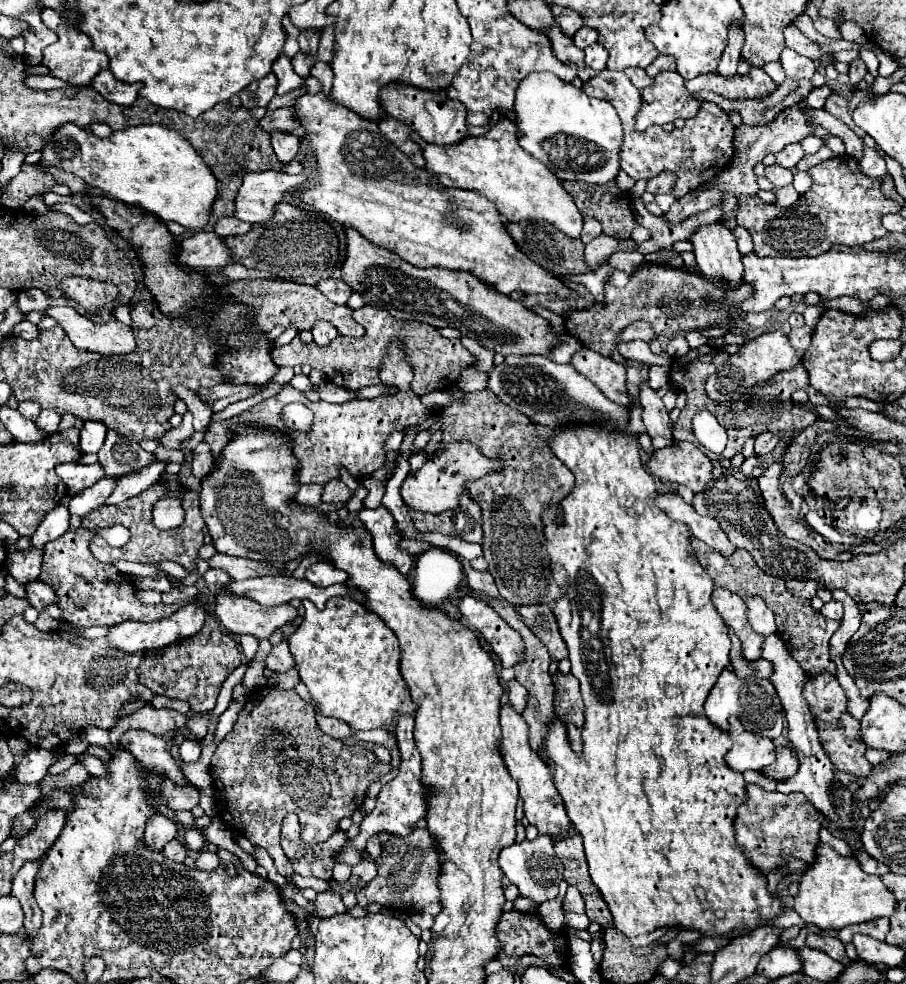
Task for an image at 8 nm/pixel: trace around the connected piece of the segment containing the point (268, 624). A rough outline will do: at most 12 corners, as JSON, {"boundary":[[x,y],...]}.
{"boundary":[[220,590],[214,614],[230,634],[260,640],[296,618],[284,604],[266,610]]}

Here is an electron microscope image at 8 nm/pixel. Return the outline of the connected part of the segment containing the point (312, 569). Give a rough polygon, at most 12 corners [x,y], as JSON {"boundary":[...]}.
{"boundary":[[314,562],[306,578],[314,586],[344,584],[348,574],[330,562]]}

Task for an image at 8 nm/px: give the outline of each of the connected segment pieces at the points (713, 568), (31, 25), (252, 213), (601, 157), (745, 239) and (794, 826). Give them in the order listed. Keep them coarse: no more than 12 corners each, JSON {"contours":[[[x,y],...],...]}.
{"contours":[[[692,538],[716,588],[762,596],[792,658],[834,672],[828,640],[838,620],[796,598],[746,550],[724,558]],[[28,12],[24,60],[42,64],[42,50],[58,36],[42,24],[40,14]],[[276,170],[244,174],[234,216],[270,220],[274,204],[308,178]],[[552,72],[520,82],[520,146],[560,180],[618,176],[614,106]],[[736,226],[734,236],[742,256],[752,252],[752,238],[748,230]],[[746,786],[736,844],[762,874],[808,866],[826,822],[800,792]]]}

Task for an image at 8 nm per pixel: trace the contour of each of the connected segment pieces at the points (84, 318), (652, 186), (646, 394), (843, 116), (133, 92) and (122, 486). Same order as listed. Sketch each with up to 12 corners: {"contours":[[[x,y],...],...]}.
{"contours":[[[70,306],[54,318],[80,350],[128,354],[134,332],[120,320],[94,322]],[[660,174],[648,182],[646,192],[668,194],[672,174]],[[648,386],[638,400],[650,438],[672,440],[672,424],[664,402]],[[832,92],[824,108],[860,138],[864,130],[852,122],[848,98]],[[100,70],[92,88],[114,104],[132,106],[140,84]],[[156,460],[140,472],[118,478],[108,504],[140,494],[156,484],[166,462]]]}

